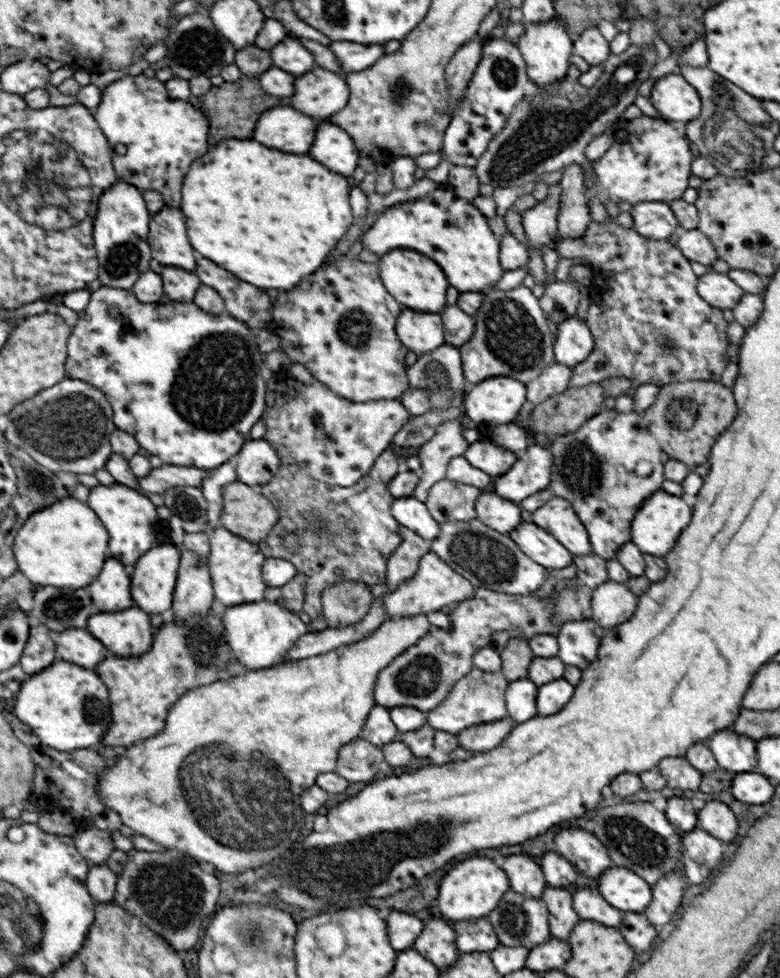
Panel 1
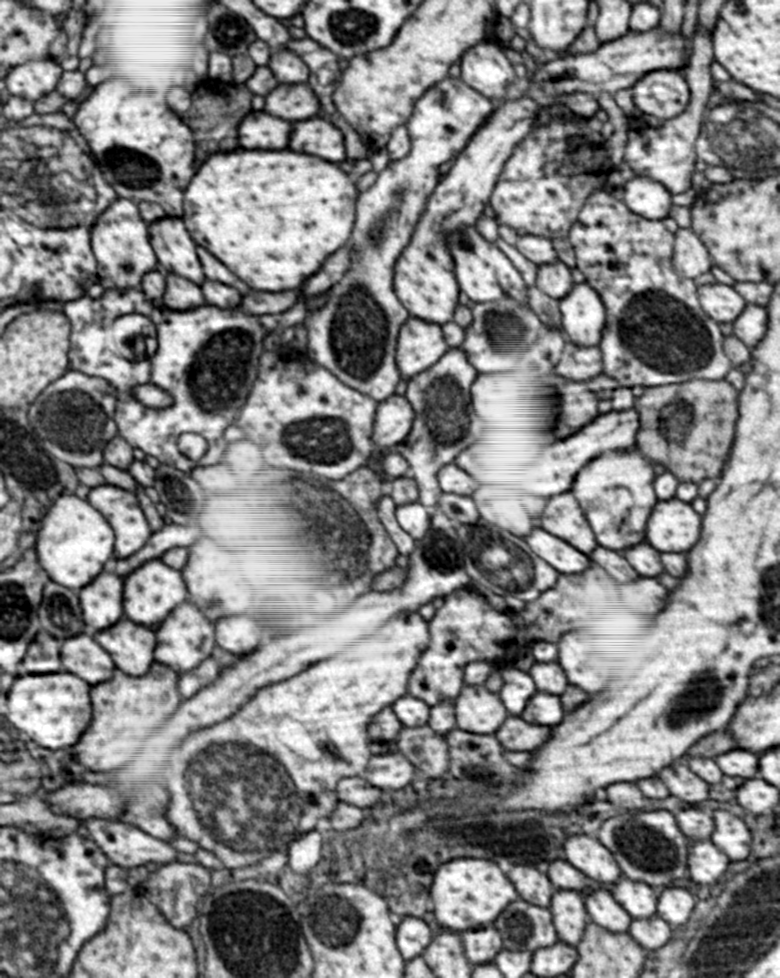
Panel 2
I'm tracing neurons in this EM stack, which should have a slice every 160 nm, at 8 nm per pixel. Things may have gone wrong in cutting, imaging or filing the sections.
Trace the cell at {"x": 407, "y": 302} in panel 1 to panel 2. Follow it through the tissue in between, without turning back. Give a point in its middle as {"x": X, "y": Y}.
{"x": 426, "y": 283}

